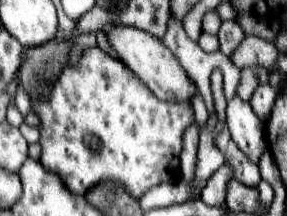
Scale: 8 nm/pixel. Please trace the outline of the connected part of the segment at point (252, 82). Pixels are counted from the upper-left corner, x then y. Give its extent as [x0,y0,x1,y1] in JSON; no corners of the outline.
[237,68,269,102]

